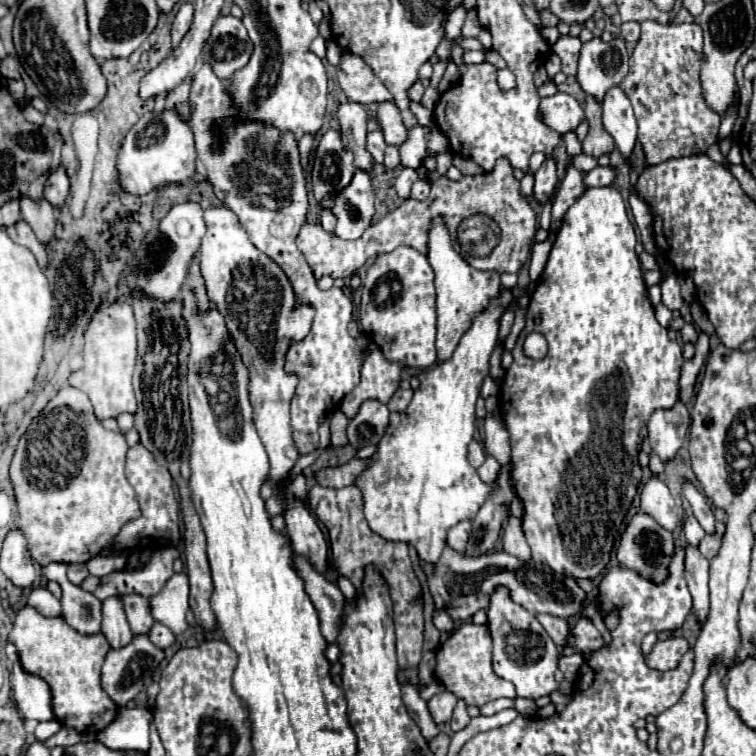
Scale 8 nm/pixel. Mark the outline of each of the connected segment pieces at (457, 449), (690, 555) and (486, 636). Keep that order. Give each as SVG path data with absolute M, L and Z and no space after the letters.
M502 287L498 295L490 299L488 307L474 315L454 355L448 361L418 373L420 387L414 389L414 397L408 409L404 413L390 415L390 427L382 437L382 441L378 443L378 451L372 455L374 463L366 471L362 471L356 479L358 487L362 487L364 493L364 515L370 529L384 539L404 541L408 545L414 545L418 557L428 563L436 563L440 559L440 553L446 545L446 531L462 519L474 519L478 509L488 501L488 497L496 489L496 483L484 483L478 477L476 469L468 463L466 453L474 437L476 429L474 407L480 387L488 375L488 359L498 341L500 317L508 311L510 303L512 303L512 289Z
M686 545L686 581L688 581L688 589L694 597L692 611L700 625L706 623L708 611L710 611L708 565L710 565L710 561L696 547Z
M462 623L458 633L452 635L448 641L436 649L436 669L434 675L440 683L444 683L456 697L462 697L466 705L482 707L488 701L500 697L516 697L514 685L510 681L500 679L492 669L492 639L486 625Z

